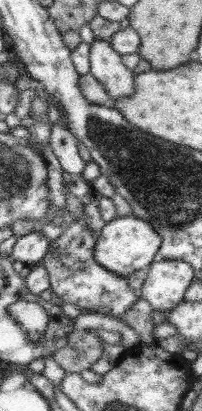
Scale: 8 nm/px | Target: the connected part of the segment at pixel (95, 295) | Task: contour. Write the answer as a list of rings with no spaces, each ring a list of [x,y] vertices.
[[[84,214],[74,218],[74,223],[60,237],[50,241],[48,251],[41,262],[46,271],[45,276],[50,282],[49,288],[63,303],[74,303],[85,313],[120,318],[140,298],[139,292],[128,286],[127,278],[104,269],[94,259],[94,244],[94,237],[88,229]]]

